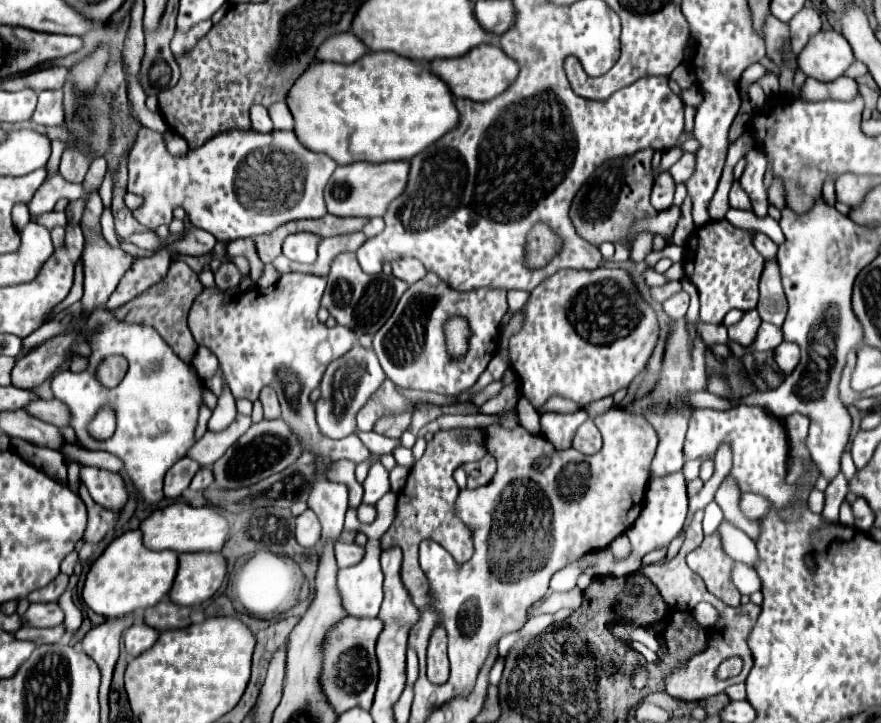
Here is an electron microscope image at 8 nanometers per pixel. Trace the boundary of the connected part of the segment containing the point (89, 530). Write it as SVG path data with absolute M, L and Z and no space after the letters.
M82 487L80 489L80 497L84 499L86 507L88 507L88 527L84 531L84 541L90 541L90 543L98 543L108 531L114 529L114 523L116 523L116 513L112 515L112 511L106 511L104 507L98 507L92 497L86 493L86 489Z

